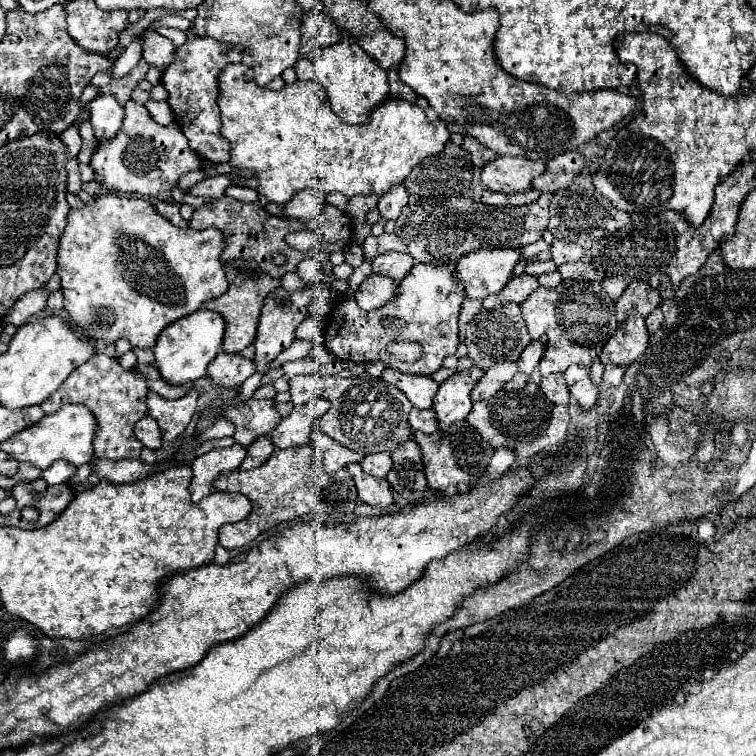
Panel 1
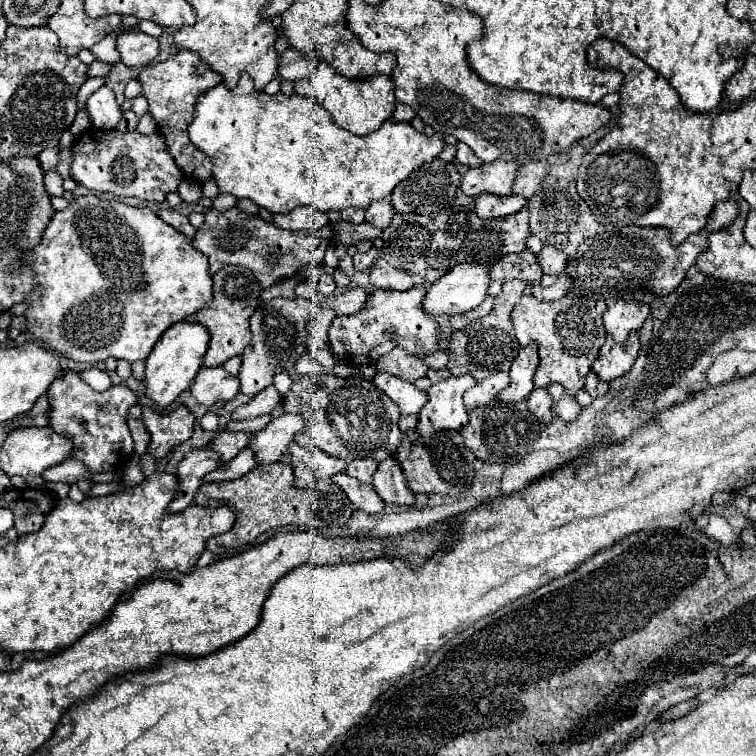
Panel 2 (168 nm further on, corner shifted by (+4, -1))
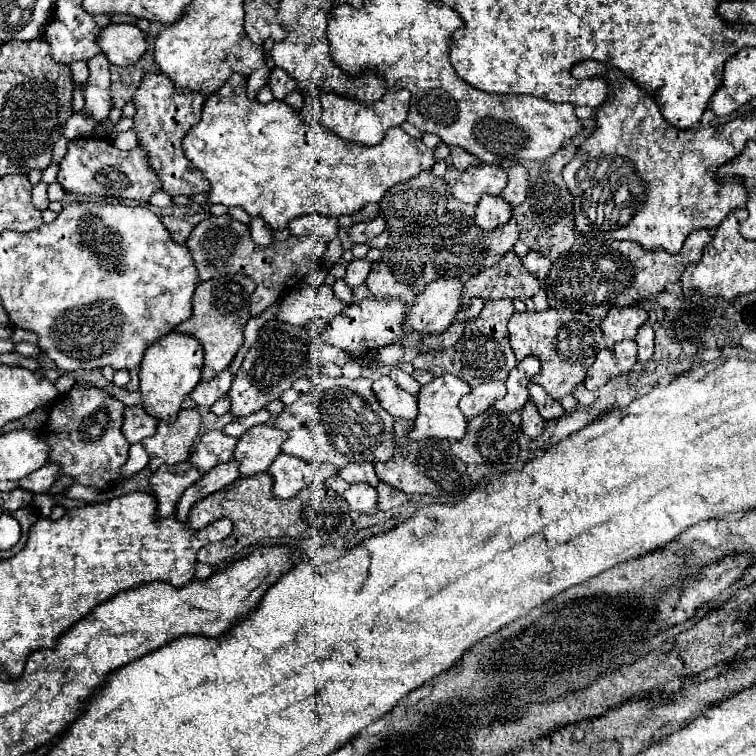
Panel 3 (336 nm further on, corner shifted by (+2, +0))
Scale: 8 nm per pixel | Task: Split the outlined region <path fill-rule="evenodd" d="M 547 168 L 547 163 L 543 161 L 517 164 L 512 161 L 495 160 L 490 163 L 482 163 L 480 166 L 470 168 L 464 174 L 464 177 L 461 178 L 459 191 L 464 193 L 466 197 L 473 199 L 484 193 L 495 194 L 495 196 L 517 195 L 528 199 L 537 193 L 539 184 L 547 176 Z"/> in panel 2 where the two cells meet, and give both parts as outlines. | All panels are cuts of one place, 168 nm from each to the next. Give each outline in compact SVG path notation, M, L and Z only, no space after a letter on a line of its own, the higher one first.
M495 160L470 168L461 178L460 193L475 199L480 194L489 193L495 196L509 196L512 183L516 178L518 164L512 161Z
M529 161L528 163L518 164L516 178L512 183L512 193L522 198L531 198L542 179L547 176L547 163L543 161Z

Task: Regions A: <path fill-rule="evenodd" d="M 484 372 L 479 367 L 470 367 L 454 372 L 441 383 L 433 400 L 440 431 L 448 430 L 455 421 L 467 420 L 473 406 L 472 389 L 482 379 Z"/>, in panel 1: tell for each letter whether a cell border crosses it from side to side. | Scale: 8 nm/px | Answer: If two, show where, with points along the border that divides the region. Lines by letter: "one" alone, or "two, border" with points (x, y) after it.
A: one

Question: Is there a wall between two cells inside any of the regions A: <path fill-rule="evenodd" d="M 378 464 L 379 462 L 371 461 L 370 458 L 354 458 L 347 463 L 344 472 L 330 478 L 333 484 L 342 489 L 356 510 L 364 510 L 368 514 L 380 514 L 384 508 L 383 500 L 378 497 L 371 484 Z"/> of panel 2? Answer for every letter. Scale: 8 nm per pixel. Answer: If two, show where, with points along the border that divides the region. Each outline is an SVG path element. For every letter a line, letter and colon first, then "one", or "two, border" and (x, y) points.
A: two, border (344, 472), (357, 479), (370, 484)

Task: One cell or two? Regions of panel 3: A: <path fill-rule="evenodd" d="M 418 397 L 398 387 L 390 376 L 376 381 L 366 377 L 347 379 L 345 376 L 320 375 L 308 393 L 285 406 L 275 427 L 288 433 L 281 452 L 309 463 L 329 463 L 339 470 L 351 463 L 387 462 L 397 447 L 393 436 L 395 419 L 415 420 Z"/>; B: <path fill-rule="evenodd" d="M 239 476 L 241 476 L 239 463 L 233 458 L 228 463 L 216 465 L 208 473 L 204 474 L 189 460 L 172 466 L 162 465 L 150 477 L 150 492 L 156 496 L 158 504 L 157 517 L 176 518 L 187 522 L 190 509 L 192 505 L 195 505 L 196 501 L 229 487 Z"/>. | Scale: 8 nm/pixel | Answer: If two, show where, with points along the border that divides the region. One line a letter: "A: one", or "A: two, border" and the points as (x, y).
A: two, border (373, 381), (371, 390), (377, 396), (379, 402), (395, 418)
B: two, border (202, 473), (198, 480), (195, 480), (181, 493), (177, 500), (175, 517)

